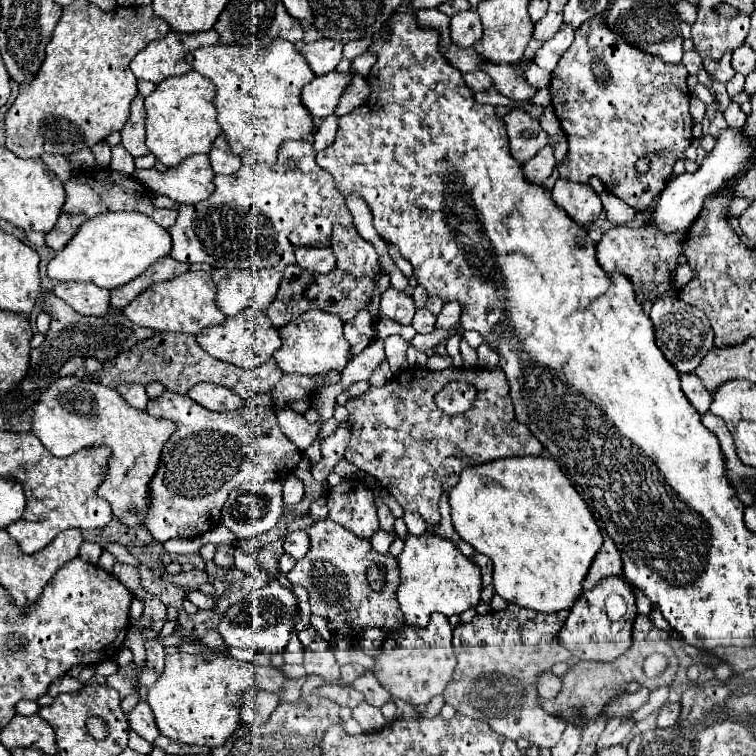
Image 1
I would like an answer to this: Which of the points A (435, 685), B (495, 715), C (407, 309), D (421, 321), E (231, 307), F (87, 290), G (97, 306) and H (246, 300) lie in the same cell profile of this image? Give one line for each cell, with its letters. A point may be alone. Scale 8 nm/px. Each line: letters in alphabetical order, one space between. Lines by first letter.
A
B
C
D
E H
F G

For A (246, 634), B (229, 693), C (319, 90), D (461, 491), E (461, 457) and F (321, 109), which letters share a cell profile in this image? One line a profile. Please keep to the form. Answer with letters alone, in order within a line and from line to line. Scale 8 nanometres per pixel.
A
B
C F
D
E

